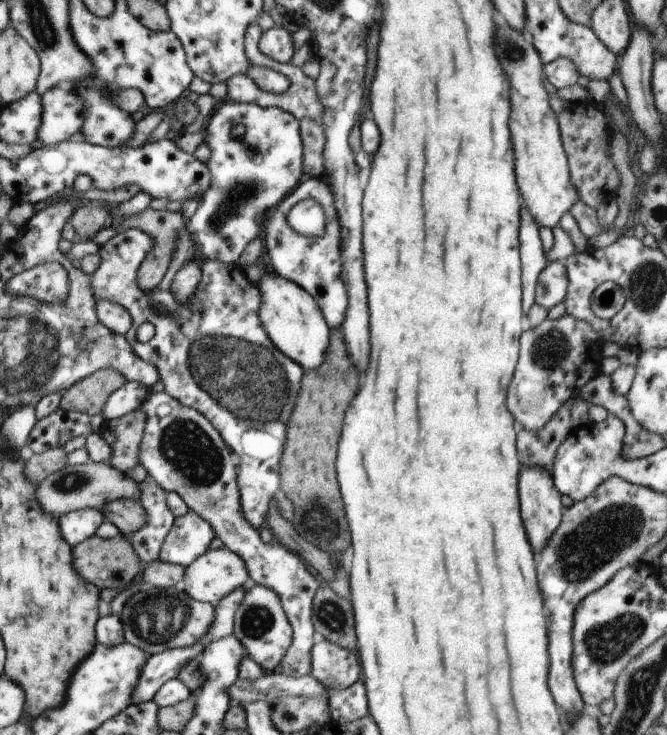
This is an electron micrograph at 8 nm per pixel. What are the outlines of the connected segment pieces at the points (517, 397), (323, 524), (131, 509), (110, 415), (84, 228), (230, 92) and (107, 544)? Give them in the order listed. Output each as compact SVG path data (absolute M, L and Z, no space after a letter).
M563 316L559 320L543 320L535 330L527 330L519 338L519 358L513 370L505 406L521 424L523 430L543 430L547 422L557 416L557 410L569 402L579 388L583 388L601 370L603 338L585 320Z
M341 328L331 330L329 348L325 362L317 370L303 372L297 402L287 422L287 436L283 456L279 460L281 492L293 502L291 524L299 534L299 540L325 550L329 556L333 552L345 552L349 546L349 530L343 518L343 506L335 482L335 444L343 424L343 414L355 396L357 374L345 356L345 342Z
M115 500L105 504L99 512L103 514L103 520L115 524L123 536L137 532L147 520L139 500Z
M125 382L117 392L113 392L113 394L107 398L101 414L103 414L105 420L121 418L121 416L125 416L127 412L139 410L147 396L149 396L147 386L143 386L143 384L139 384L139 382Z
M85 202L83 206L77 206L69 216L69 224L75 230L77 240L91 242L99 230L107 228L109 208L111 206L103 202Z
M253 22L251 26L247 26L245 42L243 42L247 60L249 60L253 66L271 68L271 70L275 70L275 72L281 72L283 76L287 76L289 88L287 88L283 94L271 94L271 92L265 92L265 90L261 90L259 86L255 86L255 82L253 82L249 76L237 74L237 76L231 76L231 78L225 82L225 86L227 86L227 98L231 98L231 100L235 100L235 102L239 102L239 104L257 104L257 106L261 106L261 108L285 110L285 112L293 114L293 118L297 118L297 120L301 120L301 118L317 120L317 118L323 114L323 106L321 106L321 102L319 102L319 98L317 98L317 92L315 92L315 80L309 80L309 78L301 72L301 68L295 68L295 66L291 66L289 62L287 62L287 64L279 64L277 60L271 60L271 58L267 58L265 54L261 54L261 52L259 52L259 46L257 46L261 34L263 34L263 30L261 30L259 24Z
M91 536L89 540L81 542L79 546L71 548L71 556L73 556L73 566L79 572L79 576L85 582L91 582L101 590L111 588L115 592L123 592L129 586L133 586L133 578L135 574L141 572L141 560L137 556L137 552L131 548L131 544L127 540L103 540L99 536Z

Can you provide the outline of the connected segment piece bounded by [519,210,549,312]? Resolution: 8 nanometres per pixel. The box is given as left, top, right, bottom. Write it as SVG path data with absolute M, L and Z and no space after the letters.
M521 210L519 224L519 258L521 258L521 306L523 312L535 304L535 286L541 270L549 264L547 254L541 250L539 226L531 220L531 216Z

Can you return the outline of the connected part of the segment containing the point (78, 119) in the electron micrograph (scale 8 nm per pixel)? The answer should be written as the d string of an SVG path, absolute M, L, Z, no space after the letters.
M51 88L41 96L41 106L43 114L37 130L37 140L43 146L73 140L85 118L81 98L77 98L73 92Z

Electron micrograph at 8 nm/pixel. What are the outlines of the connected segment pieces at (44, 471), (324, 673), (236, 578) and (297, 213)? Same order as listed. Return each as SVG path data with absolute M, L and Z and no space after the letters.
M61 448L57 450L47 450L43 454L27 454L25 456L25 468L23 468L23 476L31 482L31 484L39 484L45 476L53 474L53 472L59 472L61 468L67 466L67 460L65 460L67 454L63 454Z
M317 638L309 654L311 654L309 676L321 682L321 686L325 686L329 692L345 690L359 680L359 664L349 650L329 640Z
M219 548L219 550L207 550L205 554L201 554L199 558L195 558L183 574L183 580L179 584L181 592L185 592L189 598L197 600L197 602L205 602L211 604L215 608L215 604L225 598L227 594L231 594L233 590L241 588L243 584L249 584L249 572L243 564L243 558L239 558L235 552L231 552L229 548Z
M301 200L287 212L287 226L305 238L323 238L327 230L325 208L313 200Z

